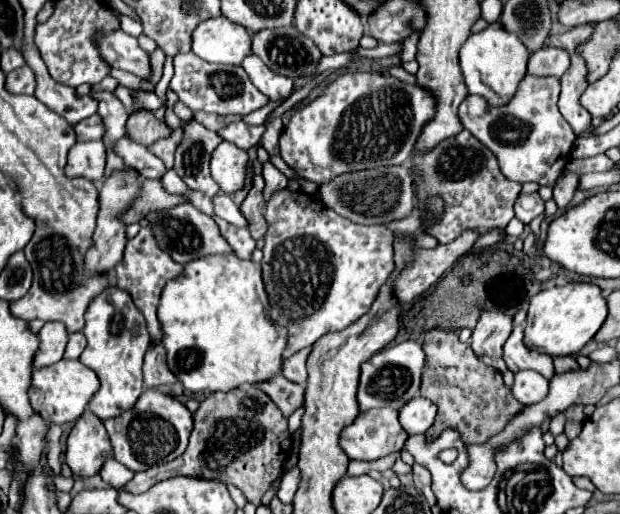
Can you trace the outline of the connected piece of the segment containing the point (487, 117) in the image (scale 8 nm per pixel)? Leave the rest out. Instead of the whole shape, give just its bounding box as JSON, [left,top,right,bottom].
[458,76,572,186]

